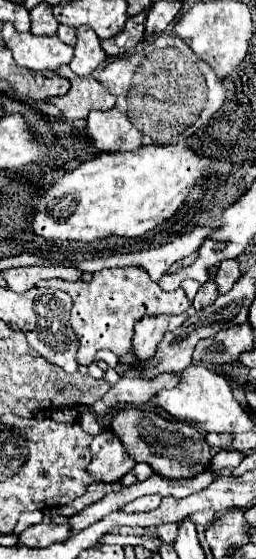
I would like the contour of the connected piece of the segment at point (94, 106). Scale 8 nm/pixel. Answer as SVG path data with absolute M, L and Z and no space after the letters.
M81 76L71 80L71 90L61 96L49 100L59 108L61 116L67 120L87 118L91 110L111 110L116 103L116 97L101 88L101 84L93 76Z

